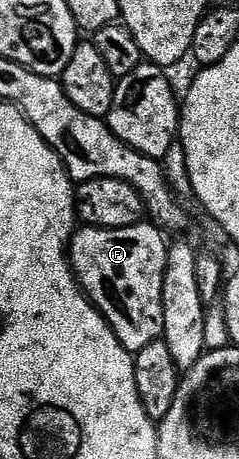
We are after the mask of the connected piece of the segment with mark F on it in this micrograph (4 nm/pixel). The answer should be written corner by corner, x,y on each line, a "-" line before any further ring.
146,220
115,230
83,225
75,229
68,247
78,285
106,317
119,344
131,352
159,341
164,332
162,289
168,242
157,229
161,230

